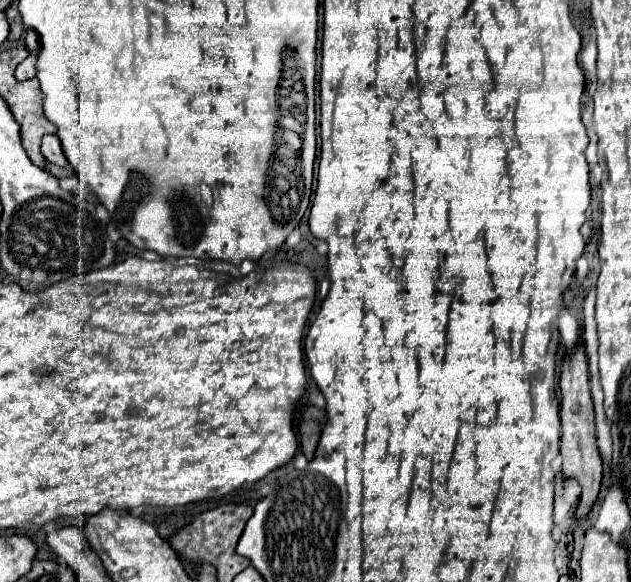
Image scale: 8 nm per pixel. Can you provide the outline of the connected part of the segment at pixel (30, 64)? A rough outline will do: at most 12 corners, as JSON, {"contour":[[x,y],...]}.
{"contour":[[26,57],[16,67],[16,79],[36,77],[36,57]]}

